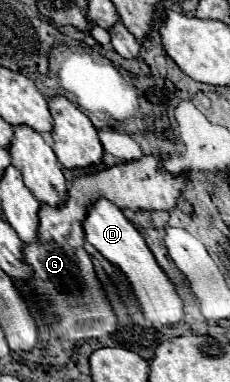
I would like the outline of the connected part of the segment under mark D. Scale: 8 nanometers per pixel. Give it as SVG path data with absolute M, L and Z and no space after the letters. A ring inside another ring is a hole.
M100 198L86 214L84 234L86 234L86 240L106 260L110 260L114 266L118 266L126 274L126 278L128 278L128 282L130 282L130 286L132 286L132 290L134 290L134 294L138 298L138 304L140 304L144 316L152 324L172 326L172 324L178 324L184 318L184 304L178 298L174 284L164 274L164 270L158 266L152 250L148 248L146 240L142 238L142 234L136 230L136 226L124 216L124 212L118 206L114 206L106 198Z

